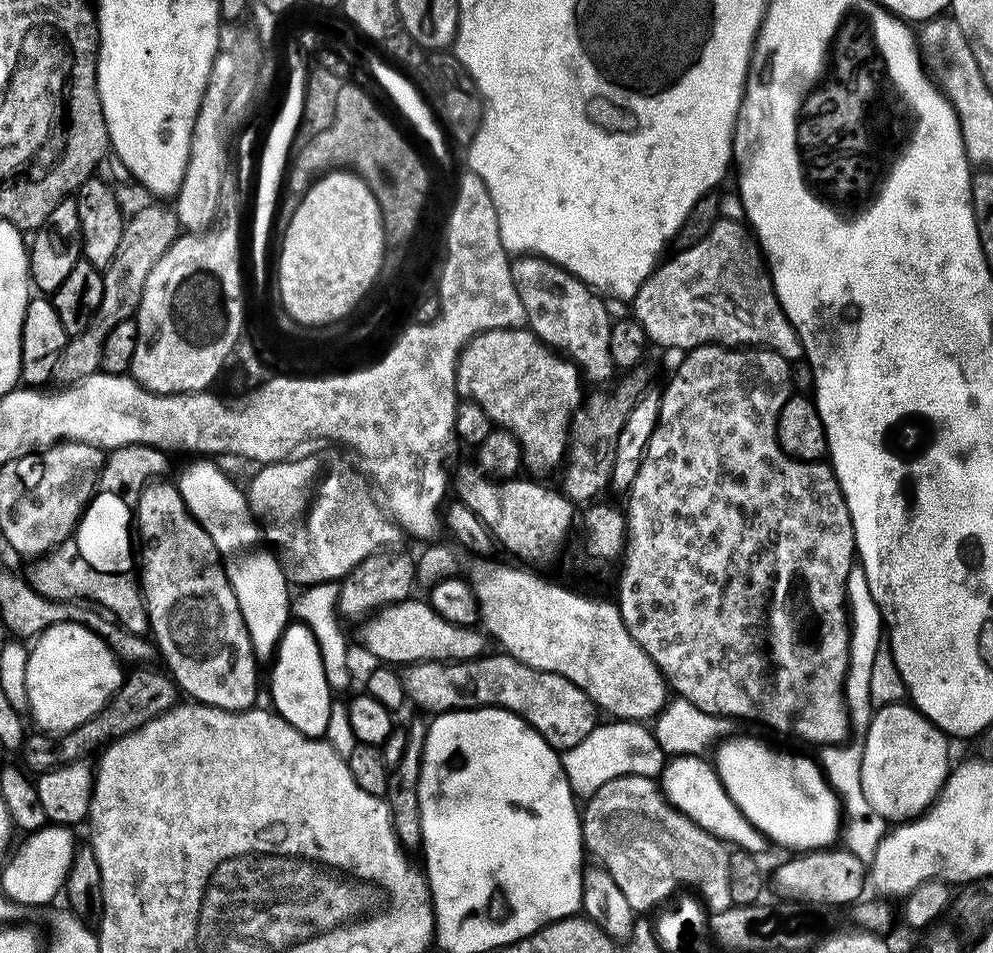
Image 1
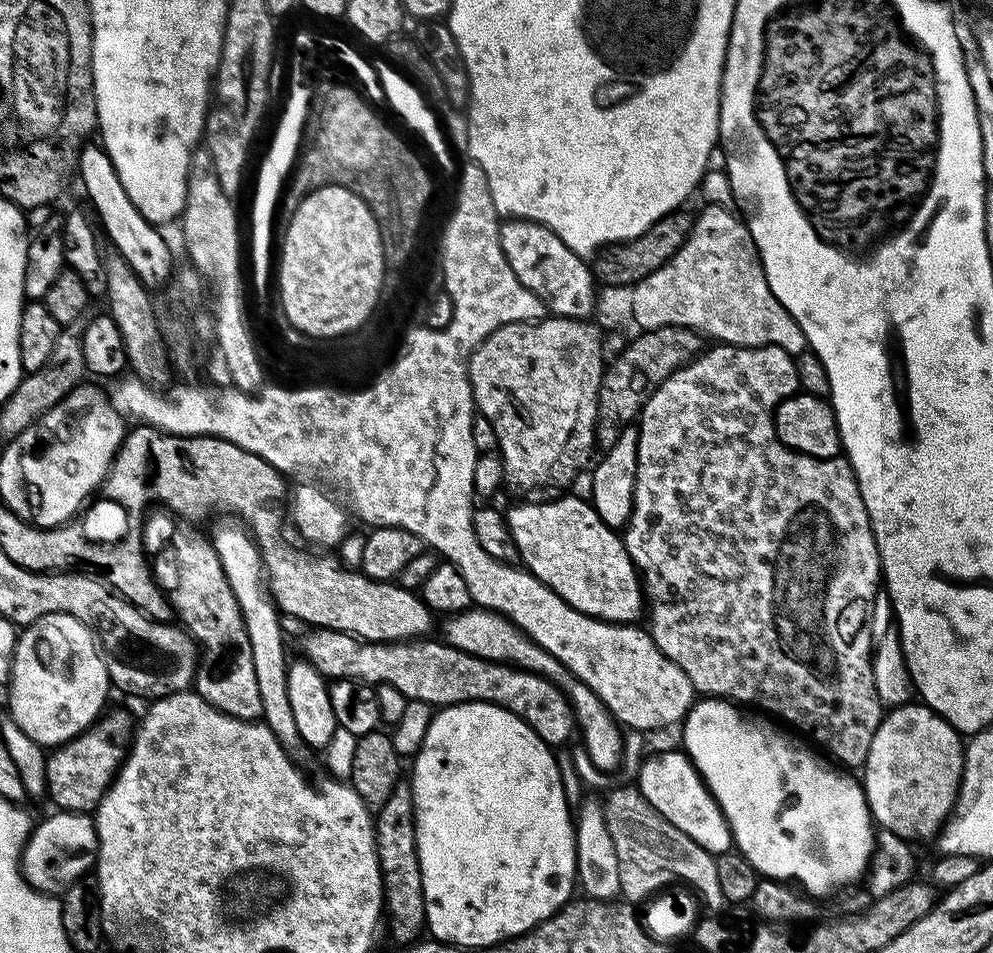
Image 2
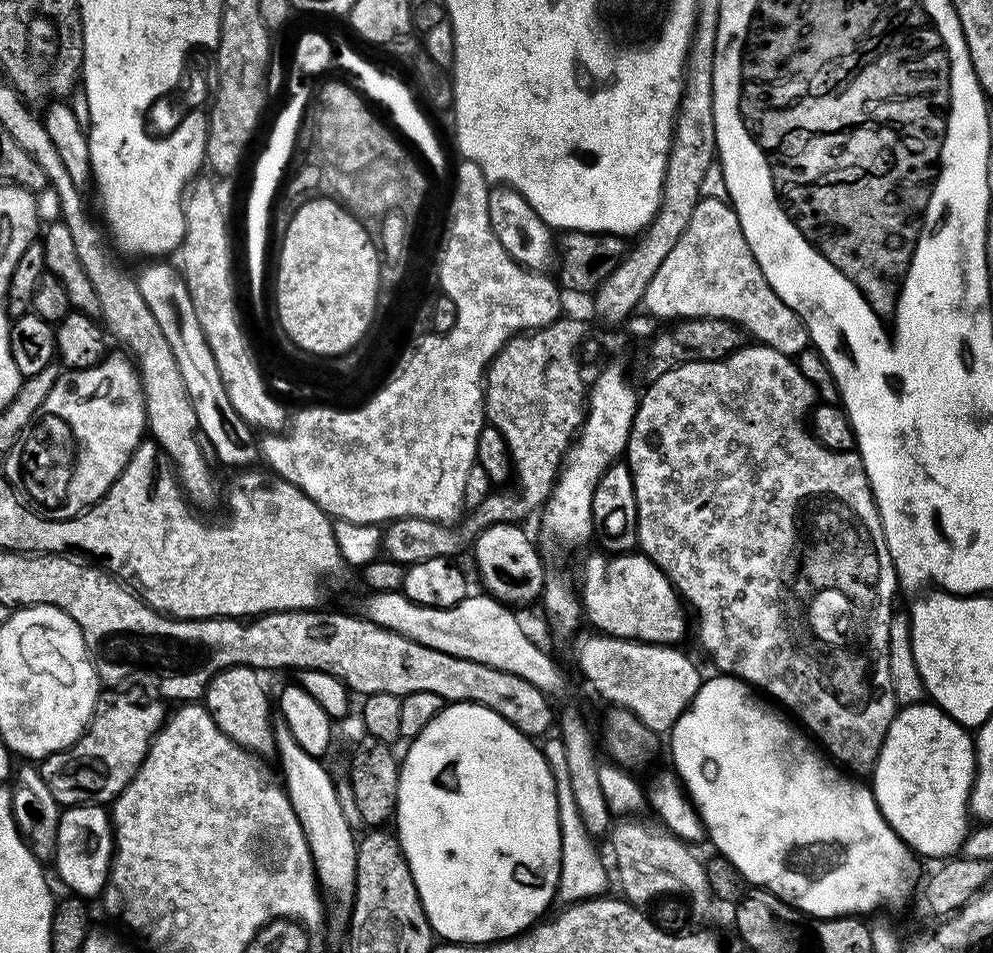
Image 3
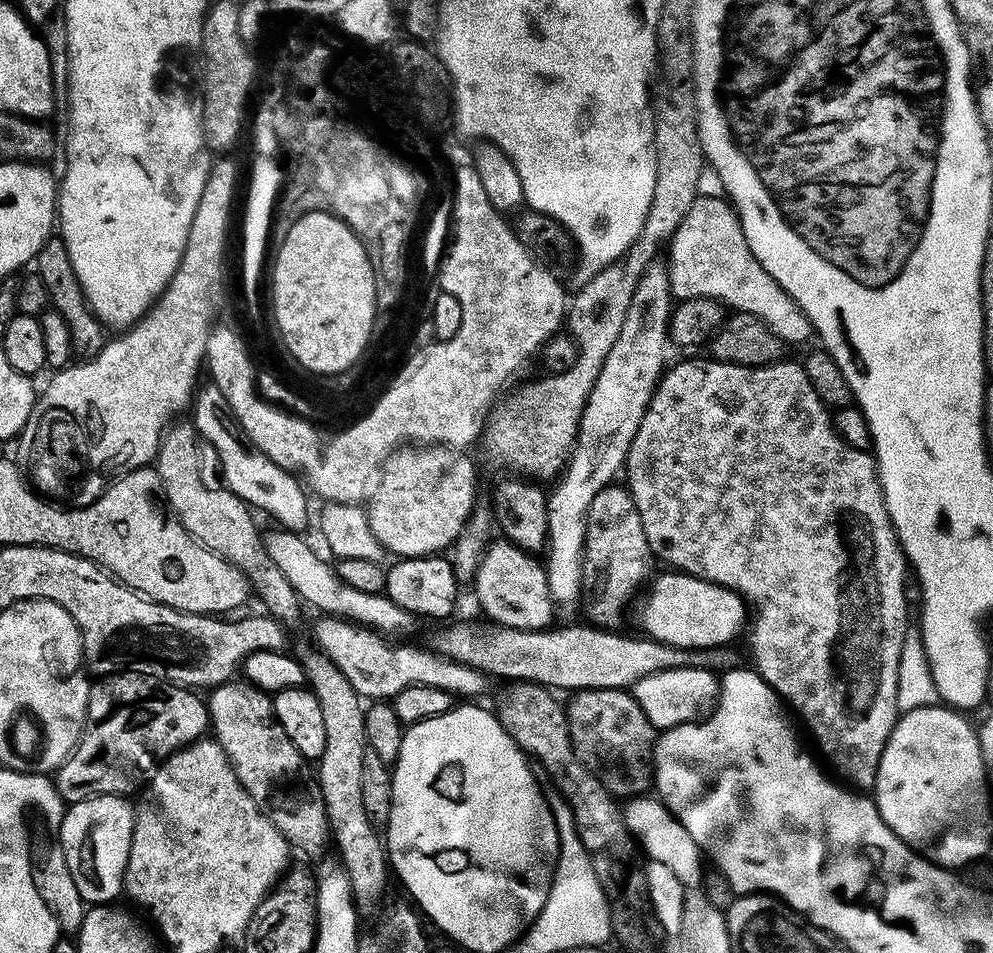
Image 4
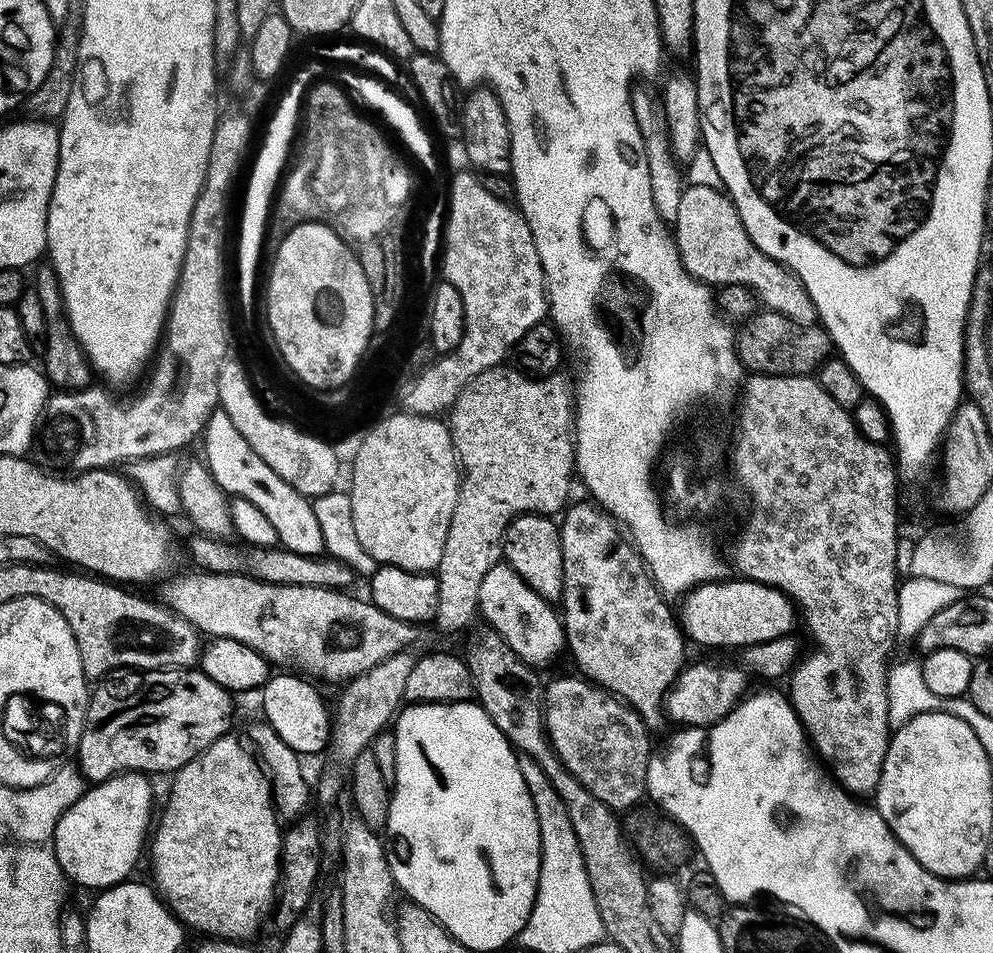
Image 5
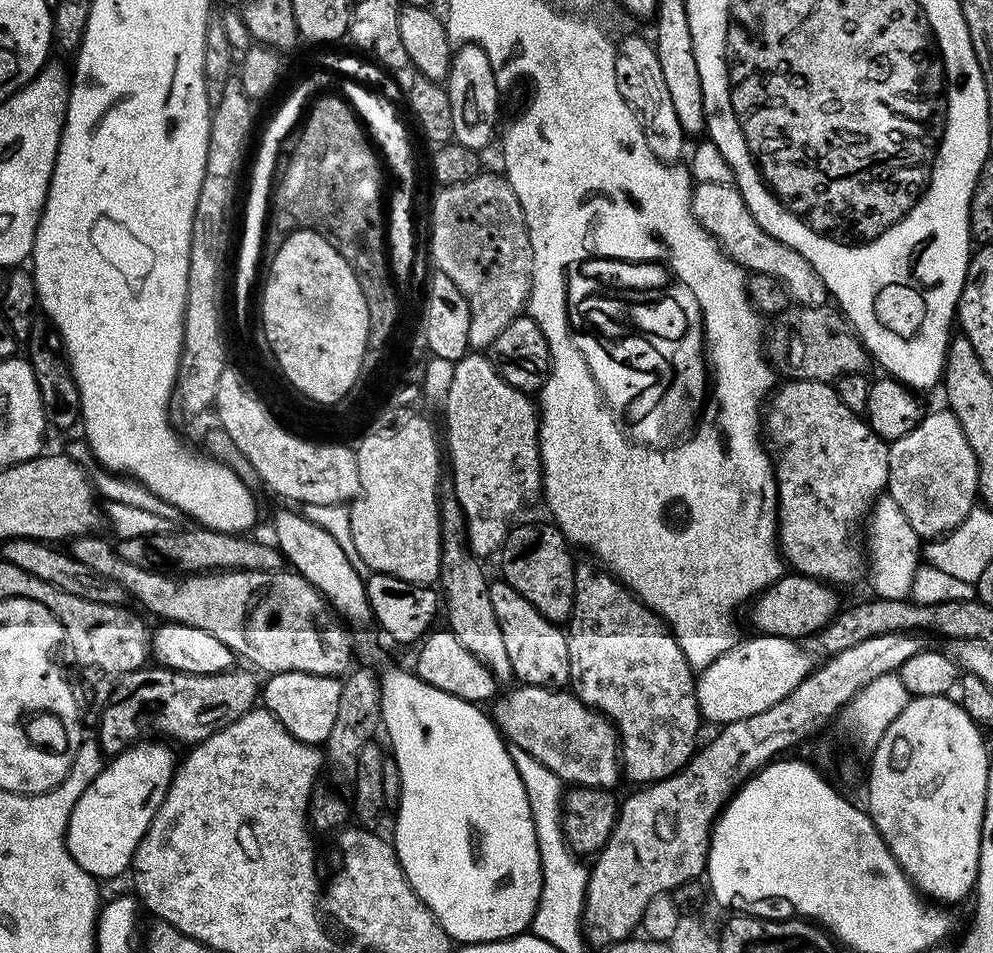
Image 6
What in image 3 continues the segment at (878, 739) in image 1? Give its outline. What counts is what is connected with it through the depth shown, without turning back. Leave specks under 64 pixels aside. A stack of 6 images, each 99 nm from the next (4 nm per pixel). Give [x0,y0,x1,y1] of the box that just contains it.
[870,702,976,862]

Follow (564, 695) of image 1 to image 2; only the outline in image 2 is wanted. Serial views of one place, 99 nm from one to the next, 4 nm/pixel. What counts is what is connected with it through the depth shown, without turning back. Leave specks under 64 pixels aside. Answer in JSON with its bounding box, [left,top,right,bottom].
[303,628,577,746]

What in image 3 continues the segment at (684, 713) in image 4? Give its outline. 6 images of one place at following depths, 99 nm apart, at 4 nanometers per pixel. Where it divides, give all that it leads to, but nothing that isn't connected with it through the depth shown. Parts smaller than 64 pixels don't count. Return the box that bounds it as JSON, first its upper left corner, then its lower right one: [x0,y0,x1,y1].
[576,634,702,734]

